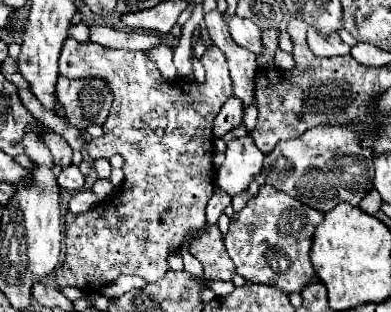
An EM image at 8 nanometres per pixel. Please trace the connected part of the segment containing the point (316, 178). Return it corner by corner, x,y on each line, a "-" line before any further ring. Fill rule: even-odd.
345,127
307,129
297,139
277,143
277,147
265,157
261,175
267,185
317,211
329,211
341,201
359,205
361,199
373,189
373,151
363,149
359,141
359,127
357,131
347,131

